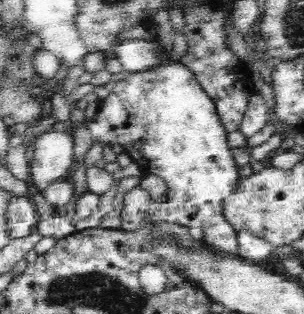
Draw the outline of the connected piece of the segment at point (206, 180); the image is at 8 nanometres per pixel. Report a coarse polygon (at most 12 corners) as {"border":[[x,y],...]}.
{"border":[[172,60],[113,83],[88,123],[169,187],[136,217],[238,256],[228,132]]}

